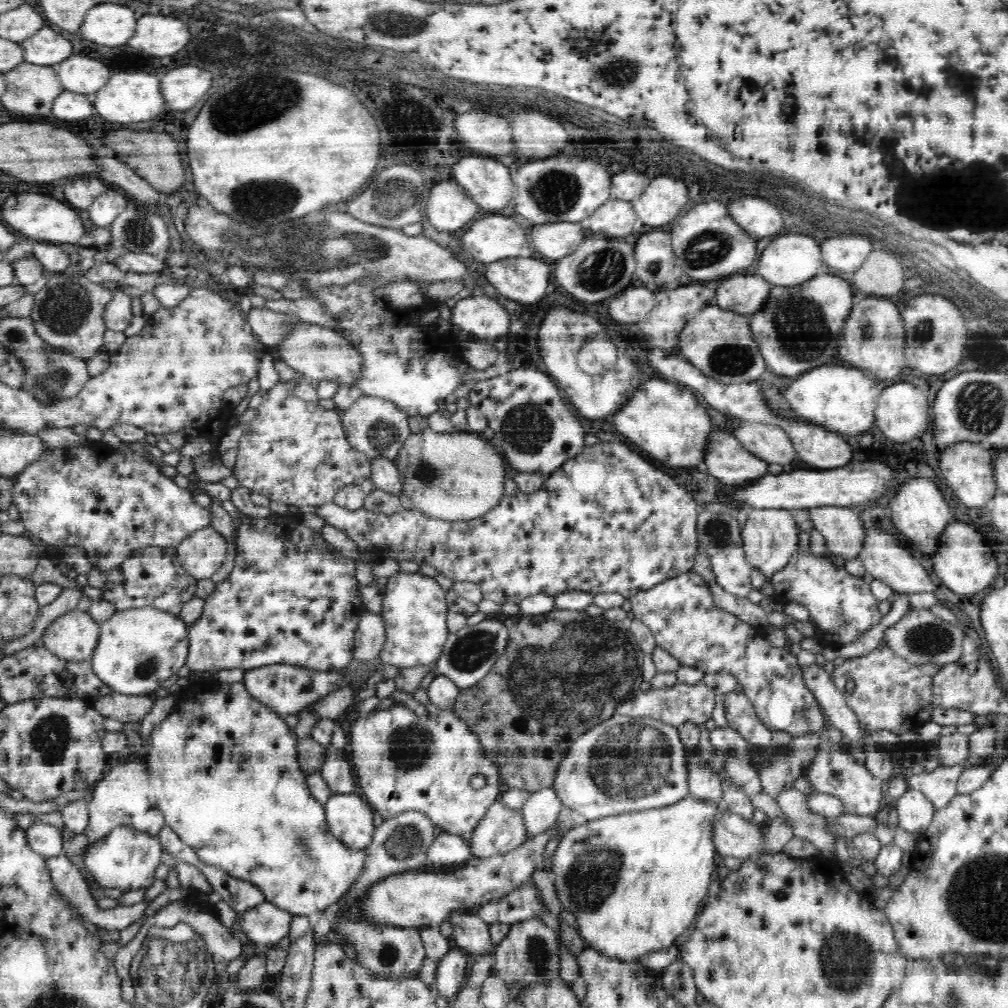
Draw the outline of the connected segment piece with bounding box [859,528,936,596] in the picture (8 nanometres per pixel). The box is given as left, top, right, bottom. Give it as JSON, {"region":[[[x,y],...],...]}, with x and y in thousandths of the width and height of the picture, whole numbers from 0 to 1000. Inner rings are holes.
{"region":[[[861,524],[857,531],[856,544],[853,545],[852,554],[861,569],[868,574],[881,578],[886,587],[895,587],[903,591],[908,587],[927,587],[927,583],[929,583],[929,579],[925,577],[925,573],[921,571],[921,567],[913,556],[909,556],[907,550],[905,551],[893,539],[891,533],[885,531],[880,525]]]}

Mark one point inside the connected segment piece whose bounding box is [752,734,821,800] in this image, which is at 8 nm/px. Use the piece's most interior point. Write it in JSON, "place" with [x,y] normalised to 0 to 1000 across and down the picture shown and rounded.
{"place":[770,767]}

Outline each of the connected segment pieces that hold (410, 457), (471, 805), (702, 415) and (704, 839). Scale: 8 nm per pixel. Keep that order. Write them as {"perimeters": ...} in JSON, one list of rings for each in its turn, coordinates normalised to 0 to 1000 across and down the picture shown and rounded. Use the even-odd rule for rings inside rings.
{"perimeters":[[[[423,425],[404,435],[391,457],[397,467],[401,491],[409,497],[413,507],[425,513],[448,518],[468,516],[488,506],[500,492],[502,455],[476,431],[463,428],[435,430]]],[[[390,698],[381,704],[371,703],[363,710],[351,714],[347,722],[347,735],[343,742],[349,750],[350,766],[353,766],[355,781],[359,784],[359,791],[369,804],[373,804],[380,813],[396,810],[397,807],[411,804],[421,808],[426,814],[444,827],[460,831],[464,839],[467,838],[468,827],[479,813],[479,810],[486,803],[487,798],[496,792],[496,788],[504,782],[494,770],[496,762],[488,751],[480,746],[475,730],[462,719],[456,710],[448,703],[438,704],[435,712],[421,712],[413,710],[410,704],[401,698]],[[470,768],[478,768],[482,778],[476,783],[466,779],[466,772]]],[[[643,373],[626,393],[622,402],[607,415],[611,427],[625,435],[635,448],[641,448],[667,464],[690,464],[700,450],[706,427],[701,402],[697,399],[698,403],[692,401],[690,393],[680,383],[662,379],[653,373]]],[[[683,789],[671,795],[668,799],[660,800],[657,803],[643,803],[638,804],[638,806],[607,809],[567,821],[556,833],[556,838],[550,845],[550,871],[552,871],[550,879],[554,883],[558,901],[571,904],[571,916],[573,916],[573,922],[579,929],[579,933],[583,935],[583,940],[589,941],[589,943],[595,945],[595,948],[603,949],[603,952],[615,953],[616,956],[631,956],[640,946],[663,940],[669,935],[671,929],[677,928],[683,921],[688,921],[689,911],[693,909],[694,901],[703,886],[702,879],[704,879],[704,873],[706,873],[706,865],[712,859],[710,854],[713,852],[707,836],[707,817],[711,815],[710,808],[720,804],[719,799],[710,799],[706,795],[696,795]]]]}

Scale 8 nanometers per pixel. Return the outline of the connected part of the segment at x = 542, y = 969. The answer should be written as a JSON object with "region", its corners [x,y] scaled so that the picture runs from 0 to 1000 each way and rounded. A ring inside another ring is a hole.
{"region":[[[525,911],[507,917],[501,930],[493,937],[490,949],[489,966],[498,970],[498,973],[504,975],[504,978],[510,976],[510,974],[516,974],[516,982],[518,982],[520,979],[526,979],[528,975],[542,976],[548,971],[556,971],[555,926],[538,917],[536,912]]]}

